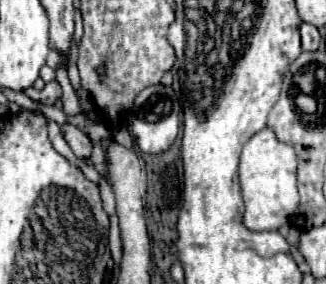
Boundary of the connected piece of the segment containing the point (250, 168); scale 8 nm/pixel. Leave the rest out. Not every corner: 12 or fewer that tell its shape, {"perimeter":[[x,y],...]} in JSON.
{"perimeter":[[271,128],[243,148],[249,230],[277,230],[299,208],[297,156]]}

